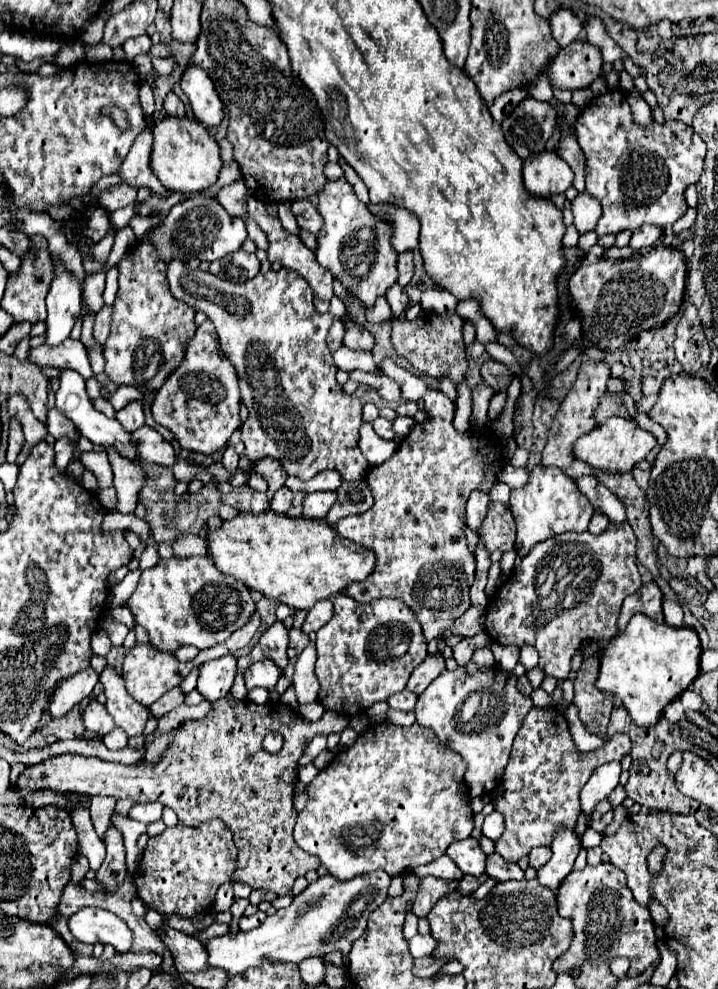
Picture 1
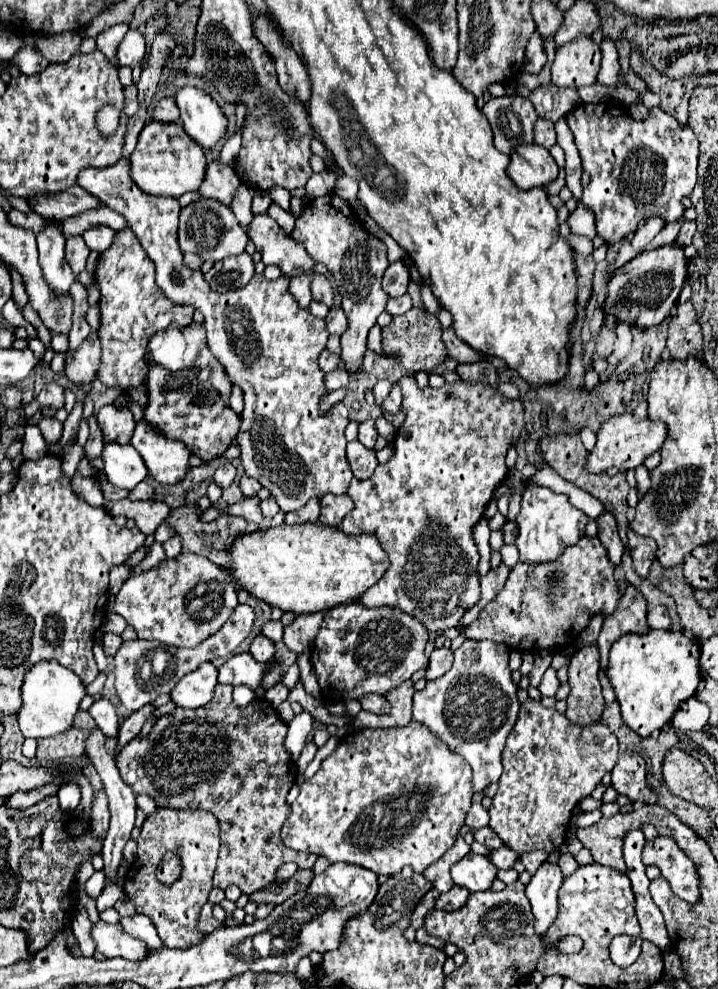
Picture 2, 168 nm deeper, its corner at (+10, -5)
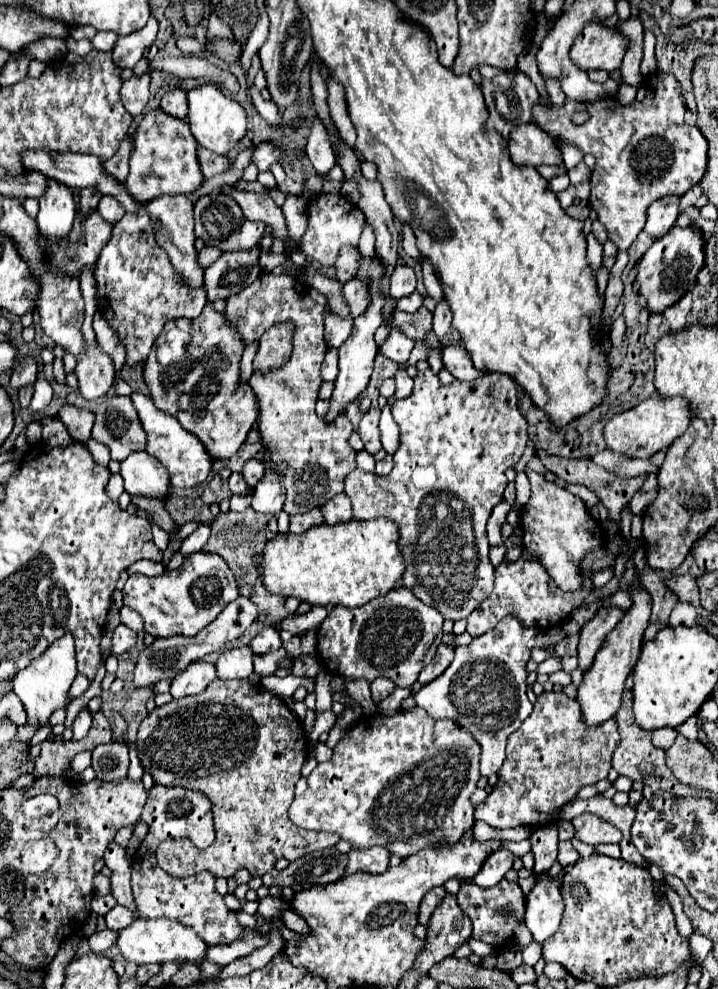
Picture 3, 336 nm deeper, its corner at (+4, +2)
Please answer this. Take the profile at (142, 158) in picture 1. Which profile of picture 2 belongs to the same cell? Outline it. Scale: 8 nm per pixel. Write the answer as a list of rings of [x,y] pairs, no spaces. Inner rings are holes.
[[[120,158],[116,166],[108,166],[104,170],[86,168],[80,174],[78,184],[100,198],[108,208],[122,214],[140,240],[142,248],[156,264],[156,284],[176,304],[192,306],[200,310],[204,316],[208,348],[224,366],[232,384],[236,384],[244,392],[244,410],[240,414],[242,424],[236,436],[236,444],[240,448],[240,462],[244,474],[256,478],[264,488],[270,490],[280,510],[292,512],[302,508],[310,498],[322,498],[324,494],[344,494],[352,480],[352,470],[346,458],[346,438],[344,428],[350,420],[348,408],[344,402],[338,402],[330,408],[328,414],[320,414],[320,402],[328,394],[324,386],[324,372],[318,366],[318,354],[326,348],[328,330],[324,320],[310,314],[298,306],[294,296],[288,290],[290,278],[280,276],[278,280],[266,280],[262,274],[254,274],[246,288],[230,290],[228,294],[220,294],[210,290],[200,270],[188,270],[182,264],[182,252],[178,248],[178,214],[180,204],[176,198],[168,196],[148,196],[144,194],[130,178],[130,160]]]

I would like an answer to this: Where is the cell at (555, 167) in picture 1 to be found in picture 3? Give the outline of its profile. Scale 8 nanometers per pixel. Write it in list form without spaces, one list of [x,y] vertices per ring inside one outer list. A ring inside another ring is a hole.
[[[534,123],[514,127],[514,131],[510,131],[508,149],[516,165],[562,165],[562,153],[554,139]]]

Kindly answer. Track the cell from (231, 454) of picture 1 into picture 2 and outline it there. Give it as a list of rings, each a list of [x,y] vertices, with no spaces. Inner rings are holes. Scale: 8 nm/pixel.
[[[226,462],[224,466],[220,466],[220,468],[216,470],[214,482],[216,482],[220,488],[228,488],[228,486],[232,484],[234,476],[236,476],[236,468],[234,468],[230,462]]]

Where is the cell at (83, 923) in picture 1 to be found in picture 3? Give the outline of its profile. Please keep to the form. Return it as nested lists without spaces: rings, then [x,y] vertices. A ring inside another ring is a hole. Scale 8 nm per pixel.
[[[138,919],[130,927],[120,931],[118,947],[126,961],[134,961],[138,965],[144,963],[164,963],[164,961],[198,961],[206,955],[206,943],[190,931],[190,927],[178,923],[176,919]]]

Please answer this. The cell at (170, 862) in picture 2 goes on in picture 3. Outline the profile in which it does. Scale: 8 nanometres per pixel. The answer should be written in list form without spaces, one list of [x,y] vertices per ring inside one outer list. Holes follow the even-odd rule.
[[[214,679],[200,695],[172,699],[170,703],[156,707],[142,721],[136,747],[142,767],[152,773],[154,783],[200,791],[212,804],[216,839],[206,851],[198,851],[189,839],[173,840],[158,847],[158,865],[172,877],[190,877],[200,871],[210,871],[216,877],[232,877],[240,867],[246,867],[252,877],[260,877],[270,871],[280,857],[294,861],[310,851],[326,849],[340,841],[338,835],[314,833],[290,823],[288,807],[294,799],[300,767],[308,757],[308,735],[298,717],[278,695],[252,685],[248,679]]]

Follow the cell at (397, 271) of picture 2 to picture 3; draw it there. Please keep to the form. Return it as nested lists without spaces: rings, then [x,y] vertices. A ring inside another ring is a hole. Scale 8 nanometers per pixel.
[[[398,265],[390,279],[390,297],[402,299],[406,295],[412,295],[414,291],[416,291],[416,275],[414,275],[412,267]]]

